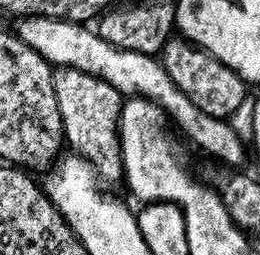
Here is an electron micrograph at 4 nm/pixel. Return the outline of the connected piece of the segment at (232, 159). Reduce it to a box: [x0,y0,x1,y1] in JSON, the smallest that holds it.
[18,17,244,165]

